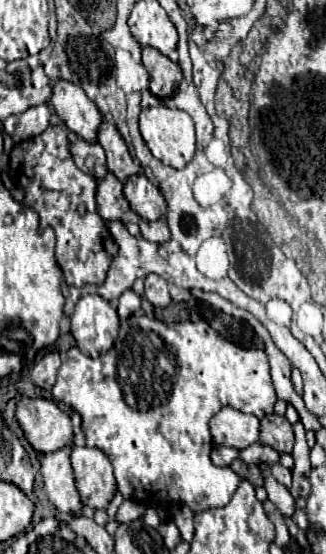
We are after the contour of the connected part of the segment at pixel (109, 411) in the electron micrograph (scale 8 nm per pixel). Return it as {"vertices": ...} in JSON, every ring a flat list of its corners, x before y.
{"vertices":[[143,313,131,315,121,323,119,337,103,361,95,361,77,347,71,347,53,385,53,397,79,413,81,431,74,436,74,445,97,447,111,459,117,489,125,499,135,499,143,505,151,503,151,499,185,503,193,513,225,507,241,481,229,467,213,465,209,419,225,405,263,419,263,415,273,413,277,401,265,351,233,345,207,321,167,325]]}

